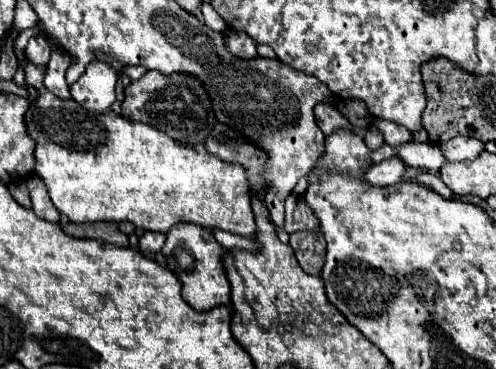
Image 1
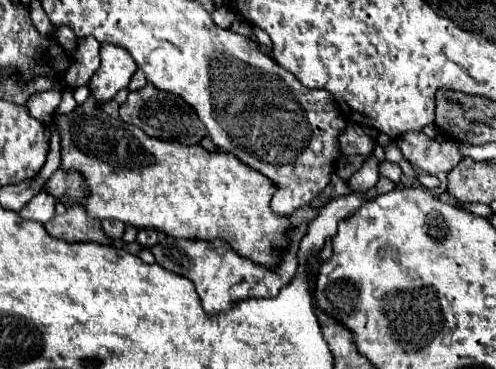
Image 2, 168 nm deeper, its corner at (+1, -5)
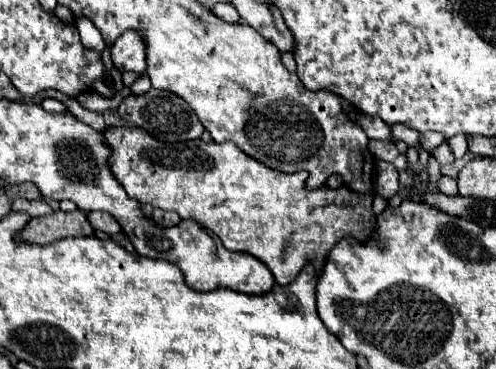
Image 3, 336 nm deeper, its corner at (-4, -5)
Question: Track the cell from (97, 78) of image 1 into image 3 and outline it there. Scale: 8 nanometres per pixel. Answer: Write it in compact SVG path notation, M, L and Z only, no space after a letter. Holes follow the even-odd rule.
M127 30L117 38L117 42L111 46L113 64L119 70L133 70L133 72L145 72L145 42L141 42L141 34L137 30Z

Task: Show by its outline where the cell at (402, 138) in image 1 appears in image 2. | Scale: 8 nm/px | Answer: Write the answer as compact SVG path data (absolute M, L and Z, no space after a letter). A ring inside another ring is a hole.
M408 132L396 140L397 146L406 160L428 172L450 172L460 160L460 148L454 140L434 140L424 132Z

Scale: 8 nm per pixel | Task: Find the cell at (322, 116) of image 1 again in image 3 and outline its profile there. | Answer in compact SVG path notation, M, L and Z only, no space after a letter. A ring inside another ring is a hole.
M371 140L371 142L369 142L369 150L371 150L371 154L373 154L375 158L395 164L397 170L405 170L405 168L409 168L409 164L407 164L407 156L401 154L401 152L397 150L397 146L391 144L391 142L385 142L385 140Z

